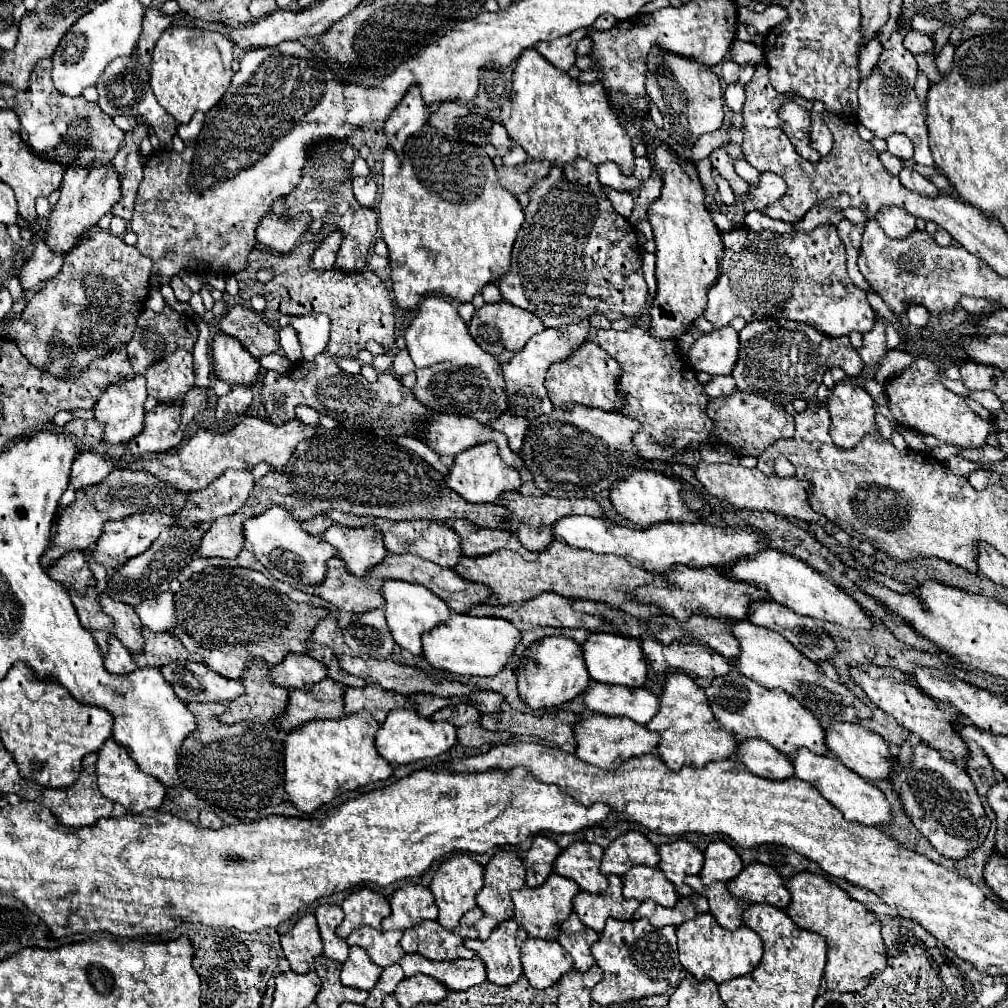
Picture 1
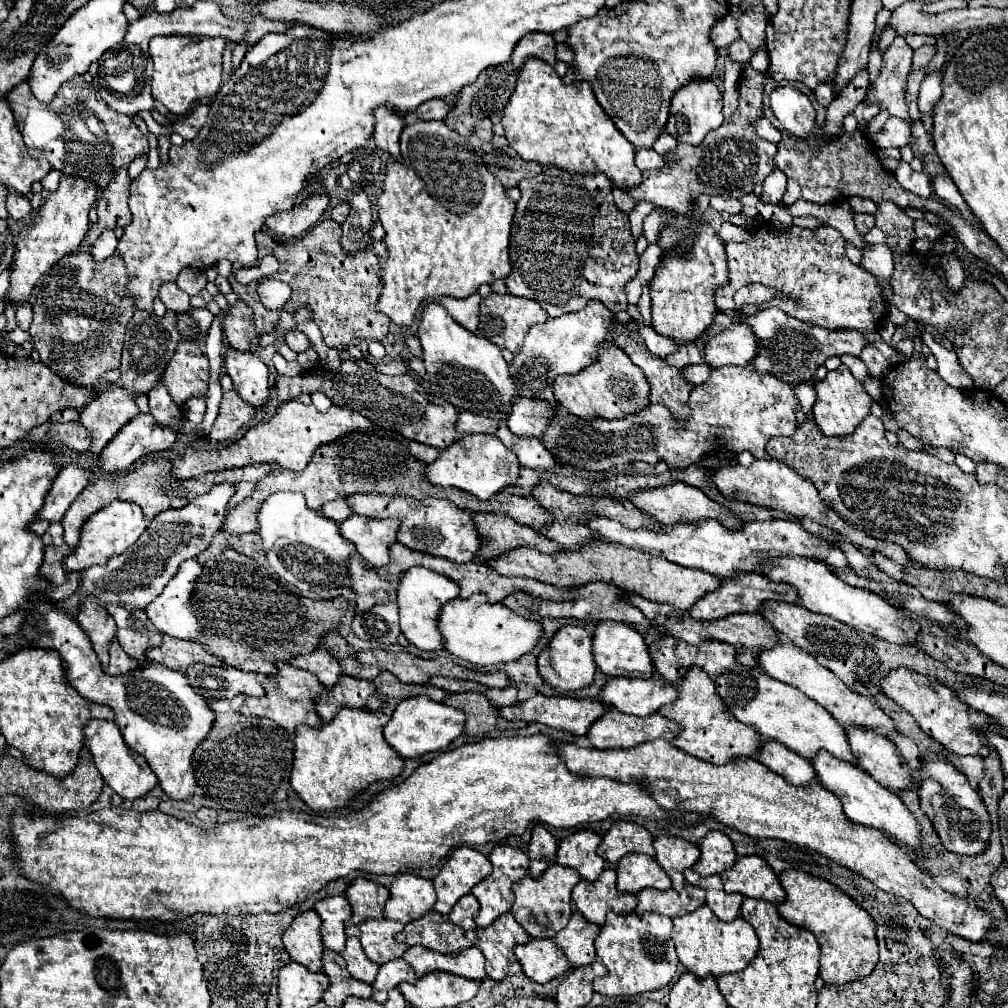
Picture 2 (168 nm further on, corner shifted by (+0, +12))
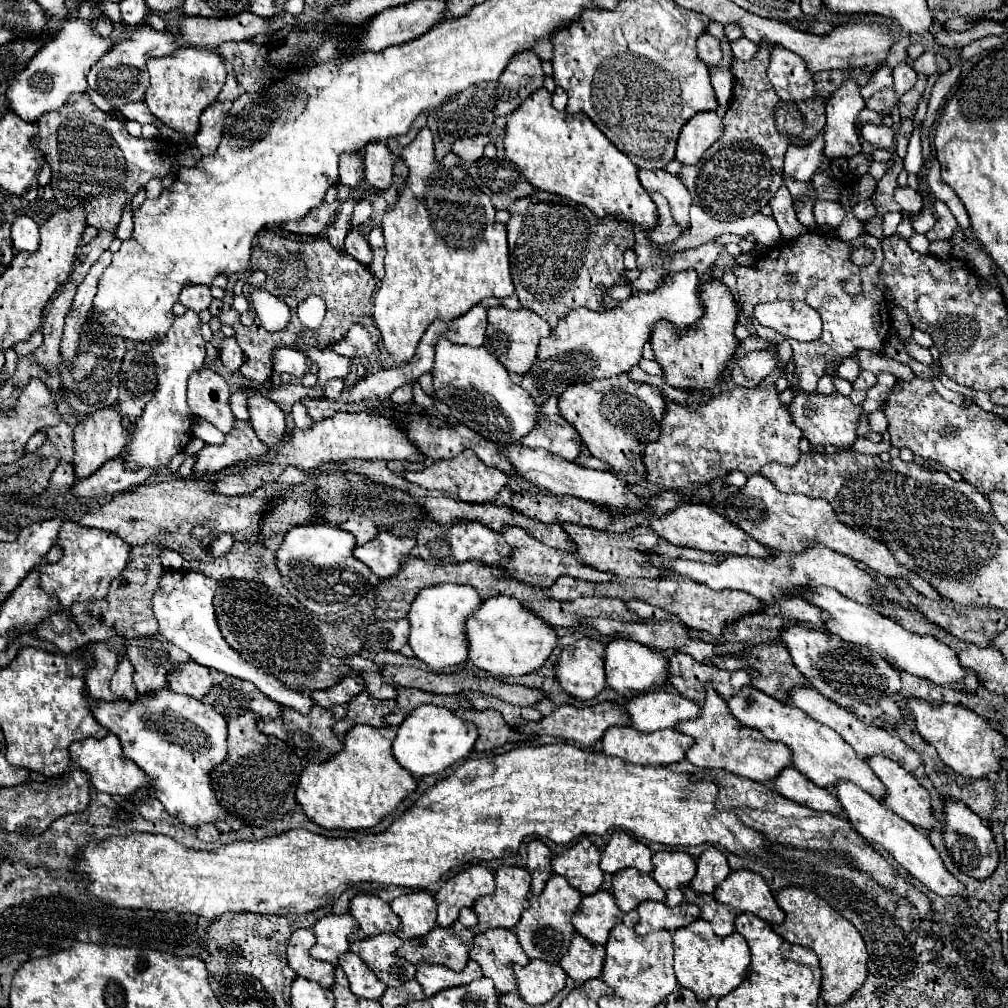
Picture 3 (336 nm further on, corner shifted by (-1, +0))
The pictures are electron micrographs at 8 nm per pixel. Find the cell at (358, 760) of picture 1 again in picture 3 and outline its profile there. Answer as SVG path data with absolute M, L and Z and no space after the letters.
M354 726L350 734L346 736L346 746L342 752L332 756L324 764L310 764L300 776L300 784L296 790L296 800L306 812L306 816L326 828L326 830L370 830L380 824L382 818L386 818L408 794L416 790L416 778L404 770L394 754L392 754L392 742L396 738L396 728L372 728L372 726Z

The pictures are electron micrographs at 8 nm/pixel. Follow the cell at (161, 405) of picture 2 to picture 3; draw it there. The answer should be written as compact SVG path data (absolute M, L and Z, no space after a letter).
M186 310L186 314L178 316L170 326L168 334L156 338L152 342L152 358L156 370L156 390L154 398L146 404L142 416L134 422L134 430L130 434L130 442L122 452L124 466L128 470L142 470L142 468L160 468L168 466L170 458L178 452L184 452L186 444L192 438L192 420L194 414L186 402L186 382L192 372L204 366L204 338L200 334L200 318L196 312Z

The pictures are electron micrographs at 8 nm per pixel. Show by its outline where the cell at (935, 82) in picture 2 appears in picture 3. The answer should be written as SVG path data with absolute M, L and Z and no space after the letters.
M916 128L912 132L912 138L910 138L910 144L908 144L908 152L906 152L906 158L904 158L904 170L906 172L920 172L922 168L922 152L920 152L920 128Z

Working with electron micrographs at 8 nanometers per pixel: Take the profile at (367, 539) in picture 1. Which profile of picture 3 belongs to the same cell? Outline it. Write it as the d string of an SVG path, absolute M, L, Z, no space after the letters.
M380 530L374 540L366 542L364 546L356 546L354 556L370 566L380 580L388 580L400 572L414 546L414 538L400 538L388 530Z

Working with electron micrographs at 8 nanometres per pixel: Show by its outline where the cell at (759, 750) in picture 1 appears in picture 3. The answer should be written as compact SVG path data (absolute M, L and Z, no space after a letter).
M792 766L784 768L782 774L774 780L774 784L782 796L796 804L804 804L818 812L830 812L834 816L840 816L842 812L836 796L832 796L826 788L818 788L816 784L808 782L808 778L804 778L804 774L800 774Z

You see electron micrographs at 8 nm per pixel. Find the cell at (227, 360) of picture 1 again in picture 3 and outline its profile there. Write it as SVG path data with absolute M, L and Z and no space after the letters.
M256 392L248 398L248 410L250 410L250 424L256 436L266 446L270 448L276 446L286 434L286 420L280 406Z

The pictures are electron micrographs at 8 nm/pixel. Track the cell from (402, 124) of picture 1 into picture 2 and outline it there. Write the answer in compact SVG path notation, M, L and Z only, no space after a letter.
M379 106L375 110L375 146L389 152L393 158L401 158L399 152L399 136L403 130L405 122L403 122L403 114L387 108L387 106Z

